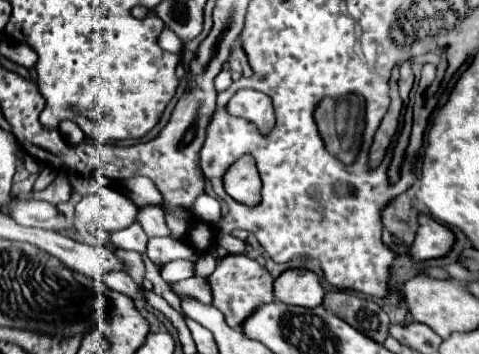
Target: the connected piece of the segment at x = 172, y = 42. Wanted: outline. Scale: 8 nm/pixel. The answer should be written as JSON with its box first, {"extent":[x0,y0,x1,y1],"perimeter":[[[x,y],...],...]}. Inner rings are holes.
{"extent":[158,28,182,54],"perimeter":[[[168,28],[160,34],[158,44],[160,44],[164,50],[168,50],[168,52],[176,52],[176,54],[182,52],[182,40],[178,40],[176,34],[174,34],[172,30],[168,30]]]}

